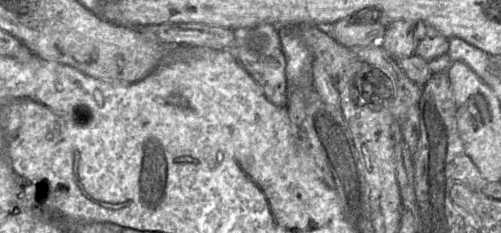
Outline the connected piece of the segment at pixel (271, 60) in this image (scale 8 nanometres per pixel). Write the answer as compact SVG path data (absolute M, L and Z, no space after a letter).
M259 24L233 31L235 37L233 53L239 63L259 84L265 97L272 104L278 107L287 107L286 59L282 50L279 27L271 24Z

